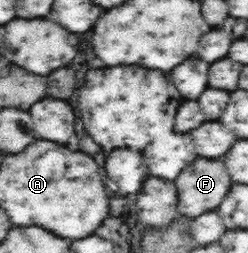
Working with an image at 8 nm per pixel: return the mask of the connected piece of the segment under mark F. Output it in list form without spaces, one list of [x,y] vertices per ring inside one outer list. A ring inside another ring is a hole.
[[[196,159],[176,179],[178,211],[188,217],[214,211],[228,195],[232,181],[224,163],[210,159]]]

